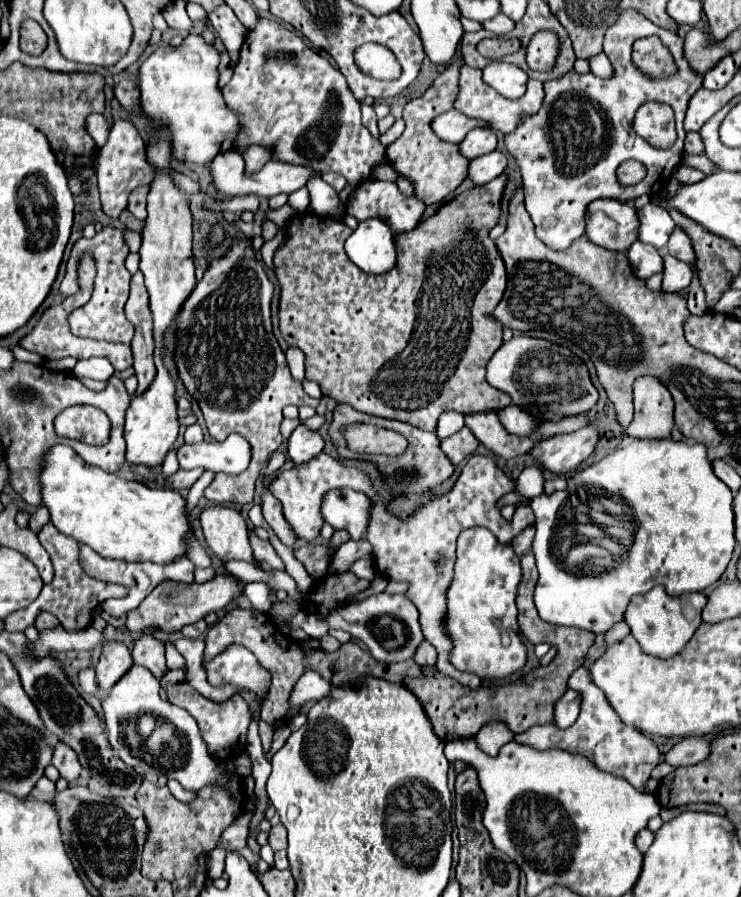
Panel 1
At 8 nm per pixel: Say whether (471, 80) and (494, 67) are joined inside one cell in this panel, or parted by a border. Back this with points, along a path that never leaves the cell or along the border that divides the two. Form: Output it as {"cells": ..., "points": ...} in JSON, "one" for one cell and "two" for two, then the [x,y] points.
{"cells":"two","points":[[482,69],[484,81],[497,90],[497,92],[510,99],[519,99],[521,96],[524,96],[527,82],[530,79]]}

